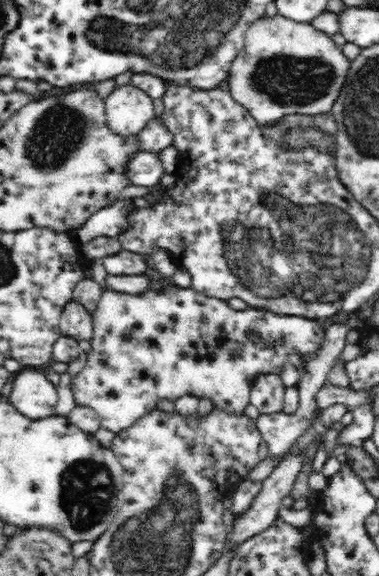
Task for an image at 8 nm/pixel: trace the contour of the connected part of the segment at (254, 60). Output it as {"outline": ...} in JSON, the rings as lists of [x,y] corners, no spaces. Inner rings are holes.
{"outline":[[[263,16],[255,20],[244,34],[244,45],[231,63],[227,86],[235,102],[244,106],[260,125],[275,123],[288,114],[315,116],[332,110],[333,103],[346,81],[350,60],[331,37],[311,23],[299,23],[281,16]]]}

